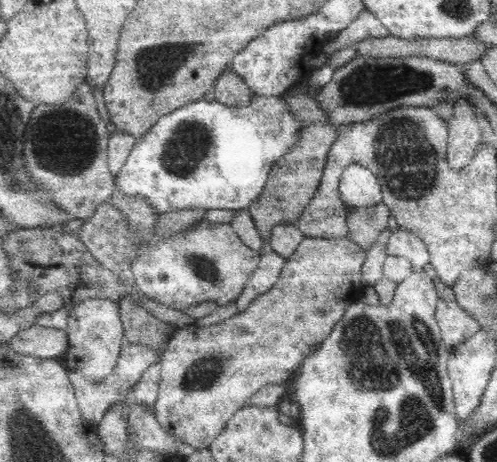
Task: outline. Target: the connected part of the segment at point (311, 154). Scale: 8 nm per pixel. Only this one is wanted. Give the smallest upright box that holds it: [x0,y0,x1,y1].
[248,123,350,252]

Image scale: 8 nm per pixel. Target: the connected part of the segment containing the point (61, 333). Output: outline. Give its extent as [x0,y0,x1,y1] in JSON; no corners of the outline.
[10,325,69,359]

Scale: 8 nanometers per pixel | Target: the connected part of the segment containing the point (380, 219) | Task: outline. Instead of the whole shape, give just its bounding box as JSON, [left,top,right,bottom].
[348,202,391,252]

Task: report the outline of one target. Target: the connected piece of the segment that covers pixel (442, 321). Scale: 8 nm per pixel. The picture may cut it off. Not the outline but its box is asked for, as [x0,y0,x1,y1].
[435,299,481,350]

